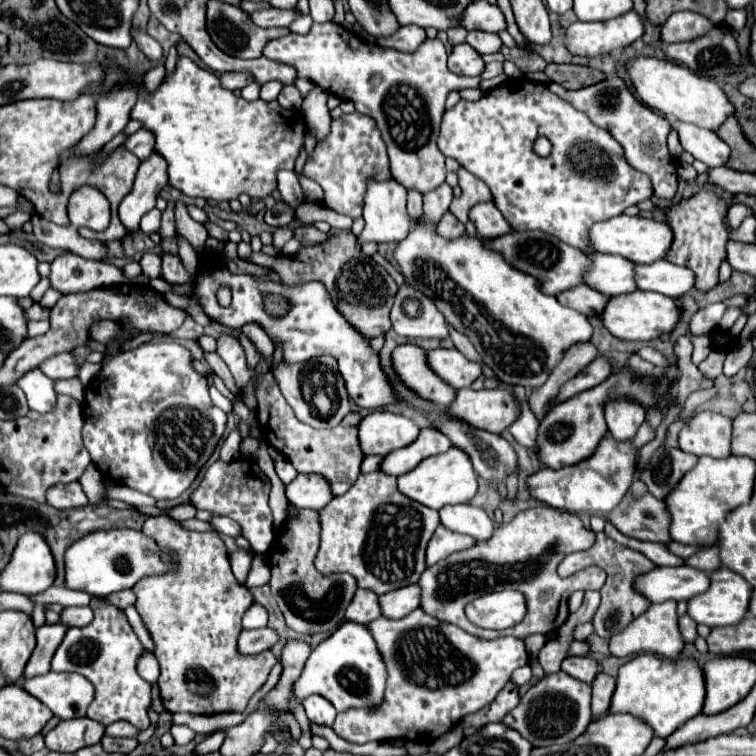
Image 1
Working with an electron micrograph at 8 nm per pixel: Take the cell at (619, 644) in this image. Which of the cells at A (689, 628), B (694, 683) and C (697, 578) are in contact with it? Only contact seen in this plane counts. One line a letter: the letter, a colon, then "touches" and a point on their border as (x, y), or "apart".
A: touches (679, 631)
B: touches (654, 654)
C: touches (664, 601)

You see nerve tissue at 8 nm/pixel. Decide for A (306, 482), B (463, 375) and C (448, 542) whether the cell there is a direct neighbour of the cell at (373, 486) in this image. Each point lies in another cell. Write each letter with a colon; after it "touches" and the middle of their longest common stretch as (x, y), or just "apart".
A: touches (325, 505)
B: apart
C: touches (427, 544)

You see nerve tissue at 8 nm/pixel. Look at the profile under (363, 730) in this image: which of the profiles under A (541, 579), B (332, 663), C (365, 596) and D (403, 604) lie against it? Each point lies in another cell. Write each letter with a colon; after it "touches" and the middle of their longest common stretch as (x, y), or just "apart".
A: touches (466, 630)
B: touches (385, 679)
C: touches (373, 620)
D: touches (399, 618)

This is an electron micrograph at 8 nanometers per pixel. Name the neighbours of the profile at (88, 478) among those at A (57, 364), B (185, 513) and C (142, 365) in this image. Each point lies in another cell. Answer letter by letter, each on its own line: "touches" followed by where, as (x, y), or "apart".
A: apart
B: apart
C: touches (97, 469)

